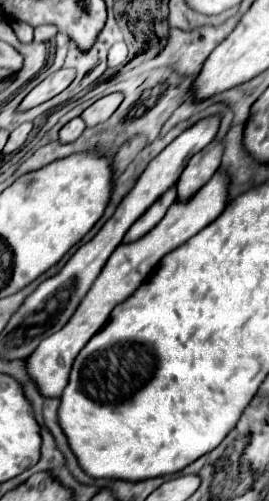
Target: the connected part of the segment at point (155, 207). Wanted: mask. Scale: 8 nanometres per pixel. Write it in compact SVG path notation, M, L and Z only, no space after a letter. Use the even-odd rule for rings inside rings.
M173 184L155 204L151 204L151 208L133 224L133 228L129 228L129 232L125 234L125 244L127 242L133 242L133 240L139 240L141 236L145 236L151 228L155 228L155 224L159 222L159 220L163 220L163 216L165 216L165 212L169 210L169 206L173 204L177 200L177 186Z

